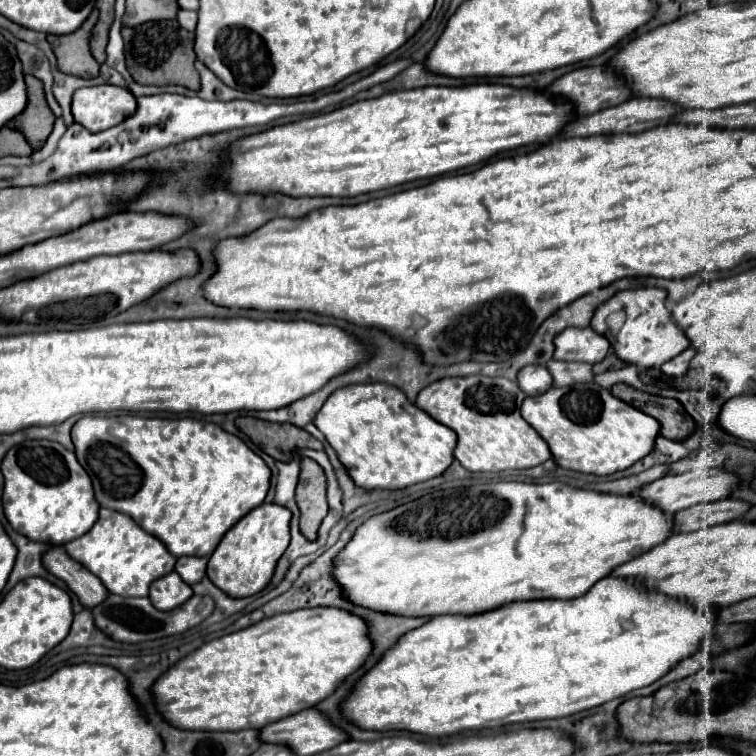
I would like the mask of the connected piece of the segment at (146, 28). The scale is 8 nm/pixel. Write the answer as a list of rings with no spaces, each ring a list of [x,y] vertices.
[[[149,21],[139,27],[125,27],[125,57],[127,69],[137,83],[143,85],[183,85],[199,91],[201,81],[195,69],[195,33],[183,29],[177,21]]]

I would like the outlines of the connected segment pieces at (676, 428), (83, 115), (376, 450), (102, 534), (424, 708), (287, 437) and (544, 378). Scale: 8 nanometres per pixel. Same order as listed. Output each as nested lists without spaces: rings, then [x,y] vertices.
[[[623,383],[613,385],[611,393],[617,399],[633,405],[635,409],[655,417],[661,425],[661,435],[667,437],[667,439],[681,441],[681,439],[689,437],[689,433],[693,433],[693,429],[695,429],[695,421],[691,419],[691,415],[685,413],[681,403],[675,401],[675,399],[649,395],[649,393],[637,391],[629,385],[623,385]]]
[[[119,85],[85,87],[73,95],[73,117],[91,133],[119,125],[135,111],[135,95]]]
[[[385,383],[349,385],[337,389],[315,417],[317,429],[337,451],[357,487],[405,489],[443,475],[453,463],[457,433],[415,407],[403,391]]]
[[[101,509],[99,521],[93,525],[93,529],[83,537],[69,541],[65,551],[85,569],[95,573],[109,593],[121,597],[147,597],[149,585],[157,577],[171,573],[177,561],[155,535],[143,531],[131,517],[111,509]]]
[[[605,577],[589,593],[577,597],[577,599],[535,599],[535,601],[513,601],[509,605],[501,605],[499,609],[475,613],[475,615],[437,615],[429,623],[413,629],[413,633],[407,633],[393,649],[389,649],[379,665],[375,665],[359,685],[353,689],[353,693],[343,703],[343,715],[353,721],[355,725],[363,729],[373,731],[387,731],[387,729],[405,729],[411,733],[421,733],[429,737],[443,737],[443,735],[455,735],[459,731],[471,731],[471,729],[491,729],[501,727],[509,723],[525,723],[525,721],[541,721],[541,719],[557,719],[567,717],[585,709],[599,707],[607,701],[613,701],[617,697],[623,697],[635,689],[647,687],[661,679],[665,673],[669,673],[677,663],[687,659],[689,655],[695,655],[699,651],[707,651],[715,637],[715,627],[725,625],[723,619],[717,617],[717,607],[693,607],[683,599],[677,599],[673,595],[659,593],[657,589],[647,589],[637,579],[629,581],[625,577]]]
[[[239,417],[235,423],[255,445],[277,461],[291,461],[299,449],[323,449],[323,443],[291,423],[269,423],[255,417]]]
[[[527,365],[519,371],[517,383],[525,395],[533,397],[533,395],[545,393],[551,387],[553,379],[551,379],[551,373],[543,365]]]

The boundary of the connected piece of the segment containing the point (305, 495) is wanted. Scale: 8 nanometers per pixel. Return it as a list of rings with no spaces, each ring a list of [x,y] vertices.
[[[301,459],[301,481],[297,485],[297,505],[301,509],[301,533],[317,541],[317,529],[327,515],[327,479],[319,463]]]

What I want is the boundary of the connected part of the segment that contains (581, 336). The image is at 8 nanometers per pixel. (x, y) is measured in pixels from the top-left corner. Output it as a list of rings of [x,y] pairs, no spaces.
[[[591,327],[585,329],[565,329],[555,337],[555,355],[553,359],[561,361],[583,361],[599,363],[609,351],[609,341],[595,333]]]

